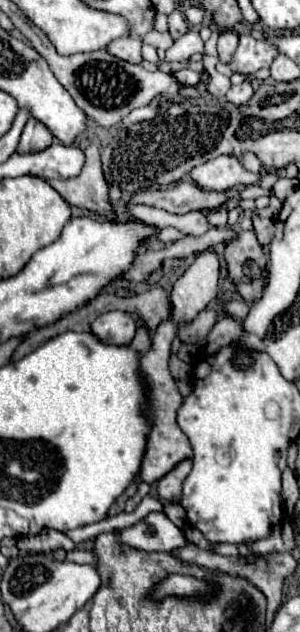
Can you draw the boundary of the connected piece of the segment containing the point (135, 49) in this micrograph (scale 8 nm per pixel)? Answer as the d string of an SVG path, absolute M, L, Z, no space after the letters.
M127 36L127 38L119 38L115 42L109 44L107 48L113 56L125 60L125 62L131 62L131 64L141 64L143 62L143 54L141 54L141 38L133 38L133 36Z

